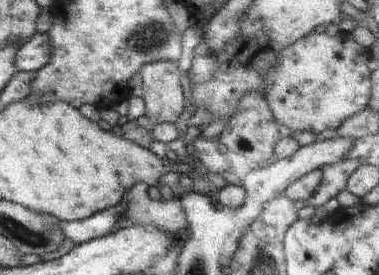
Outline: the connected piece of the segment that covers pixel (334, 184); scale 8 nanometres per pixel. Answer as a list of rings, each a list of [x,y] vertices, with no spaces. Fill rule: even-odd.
[[[347,160],[332,164],[322,169],[322,180],[317,186],[316,192],[308,199],[306,205],[319,208],[330,199],[337,197],[345,189],[345,182],[363,161]]]

